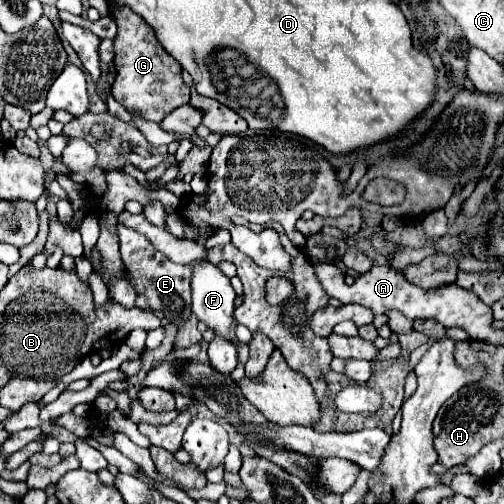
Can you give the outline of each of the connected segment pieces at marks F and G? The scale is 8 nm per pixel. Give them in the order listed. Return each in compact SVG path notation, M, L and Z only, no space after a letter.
M196 259L192 267L192 311L220 337L230 339L228 327L234 313L234 289L230 279L210 261Z
M118 7L112 17L118 25L118 35L114 37L116 81L112 85L112 95L120 105L136 113L140 119L162 123L162 119L176 107L190 101L190 89L182 81L182 67L164 51L152 27L140 15L132 13L128 7Z

